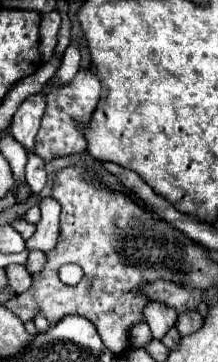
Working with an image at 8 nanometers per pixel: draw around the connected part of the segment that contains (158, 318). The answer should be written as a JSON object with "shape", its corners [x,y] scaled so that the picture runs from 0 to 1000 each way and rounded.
{"shape":[[[683,831],[656,854],[665,892],[683,898],[702,936],[739,936],[812,887],[812,859],[757,837],[729,831]]]}

